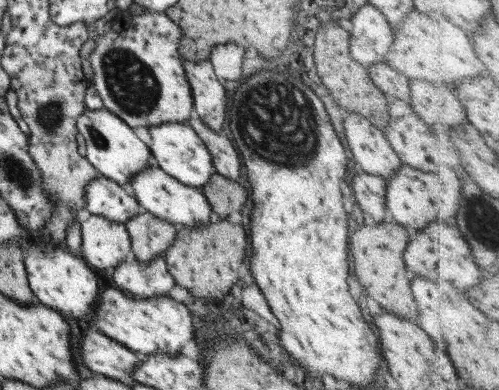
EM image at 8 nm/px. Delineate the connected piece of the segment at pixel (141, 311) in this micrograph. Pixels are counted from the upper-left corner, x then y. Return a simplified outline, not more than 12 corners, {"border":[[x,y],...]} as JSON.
{"border":[[104,289],[91,327],[141,357],[196,341],[169,296]]}

